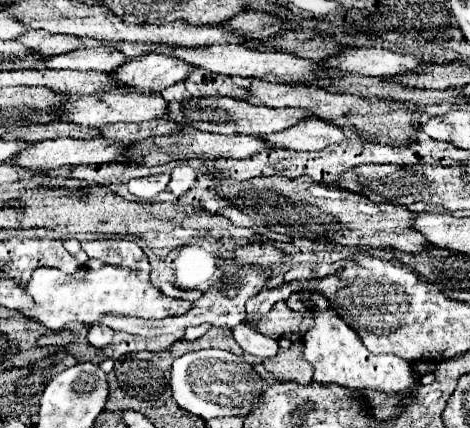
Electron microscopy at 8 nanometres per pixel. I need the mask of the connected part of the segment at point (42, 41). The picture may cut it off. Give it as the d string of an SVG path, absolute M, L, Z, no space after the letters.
M30 30L28 36L20 36L22 44L28 44L42 56L52 56L52 54L62 54L70 52L76 48L82 48L84 42L76 36L62 36L62 34L50 34L44 30Z

